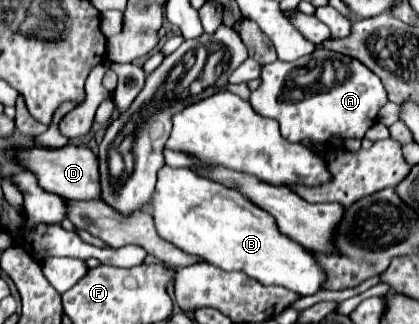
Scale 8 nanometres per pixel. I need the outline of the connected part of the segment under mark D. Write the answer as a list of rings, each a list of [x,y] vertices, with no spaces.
[[[32,146],[20,152],[20,162],[38,176],[38,184],[68,200],[100,200],[100,170],[98,158],[86,146],[62,146],[62,148],[42,148]]]

